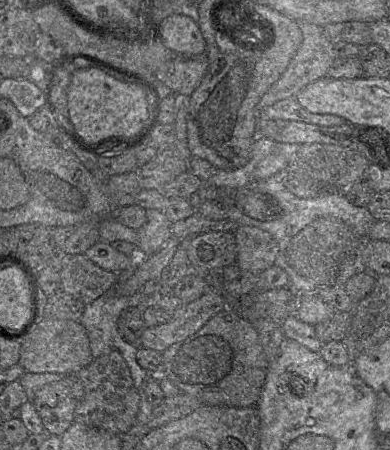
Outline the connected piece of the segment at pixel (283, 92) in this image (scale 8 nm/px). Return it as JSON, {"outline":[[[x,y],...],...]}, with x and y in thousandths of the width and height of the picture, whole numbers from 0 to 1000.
{"outline":[[[782,47],[762,51],[777,78],[777,91],[731,160],[669,218],[662,231],[662,258],[667,244],[718,222],[756,216],[787,189],[833,171],[854,136],[864,129],[856,100],[836,84],[826,60]]]}

